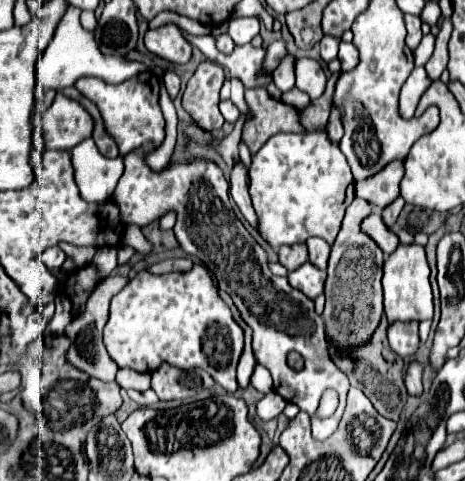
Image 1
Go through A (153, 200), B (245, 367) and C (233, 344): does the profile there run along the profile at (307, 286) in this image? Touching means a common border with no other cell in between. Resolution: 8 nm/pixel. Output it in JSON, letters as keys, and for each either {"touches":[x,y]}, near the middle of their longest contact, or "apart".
{"A":{"touches":[299,290]},"B":"apart","C":"apart"}

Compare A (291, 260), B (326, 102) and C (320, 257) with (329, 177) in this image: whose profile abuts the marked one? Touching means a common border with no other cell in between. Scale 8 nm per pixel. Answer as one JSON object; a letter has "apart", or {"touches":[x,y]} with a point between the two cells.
{"A":{"touches":[290,244]},"B":{"touches":[315,130]},"C":{"touches":[319,237]}}

